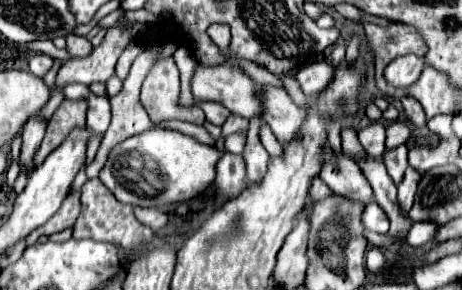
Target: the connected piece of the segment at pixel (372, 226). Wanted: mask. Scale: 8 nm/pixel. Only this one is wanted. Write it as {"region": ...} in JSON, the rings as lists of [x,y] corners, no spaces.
{"region":[[[368,203],[362,211],[362,223],[368,231],[374,231],[374,233],[388,233],[388,219],[386,219],[386,213],[376,205],[376,203]]]}

